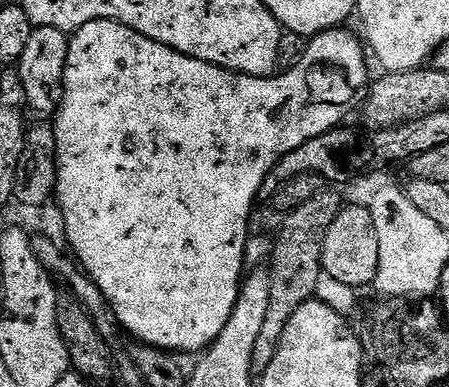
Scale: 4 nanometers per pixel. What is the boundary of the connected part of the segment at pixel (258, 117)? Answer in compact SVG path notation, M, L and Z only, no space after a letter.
M115 20L89 22L70 37L63 100L53 117L57 138L54 199L64 214L67 230L65 240L67 244L71 243L70 251L79 266L101 290L101 294L105 294L113 314L119 320L120 329L126 335L128 332L135 336L131 338L138 343L164 348L167 352L199 354L210 348L221 330L225 330L225 322L229 322L233 306L237 306L239 290L243 287L247 241L252 231L251 211L257 208L258 192L266 176L277 166L277 162L281 162L281 158L285 158L285 154L289 154L289 150L297 150L297 146L309 142L309 138L317 138L317 134L325 134L340 127L346 121L343 119L354 108L356 111L367 99L373 83L373 75L367 69L368 53L365 51L364 41L358 35L355 37L353 33L346 32L347 30L340 26L310 37L305 54L299 59L297 70L269 76L246 76L240 72L225 70L221 66L213 66L209 62L201 62L197 58L189 58L161 42L153 42L153 38L145 38L145 34L118 24Z

